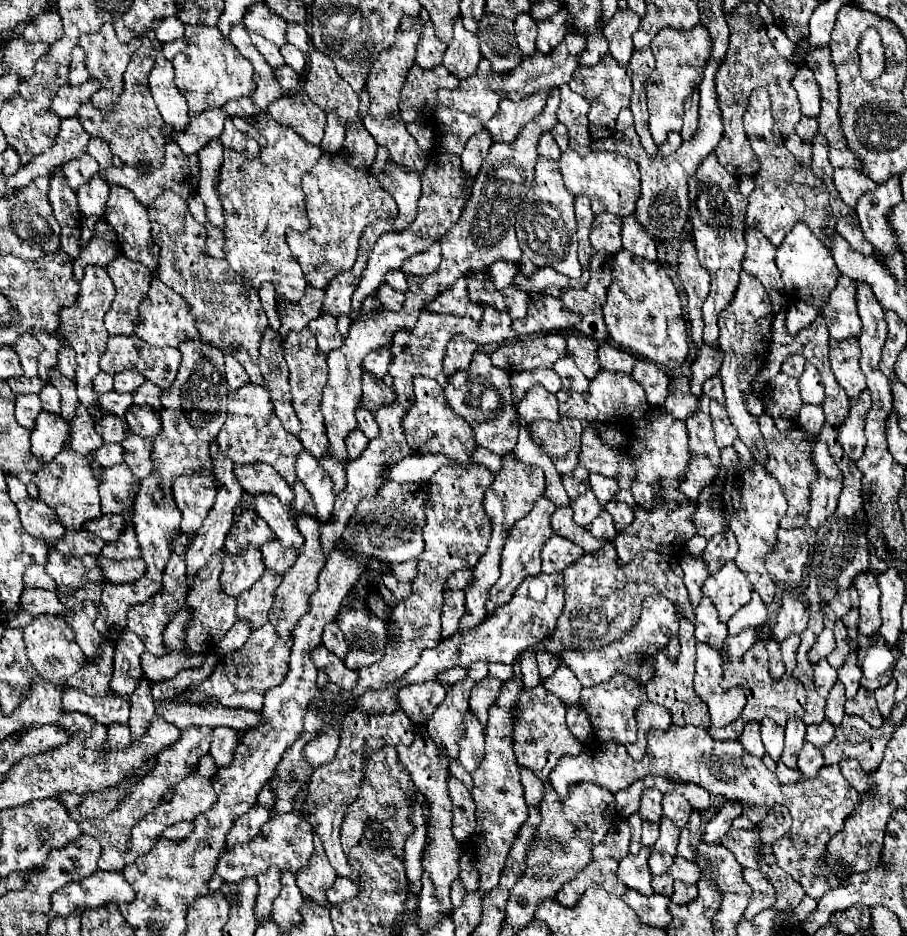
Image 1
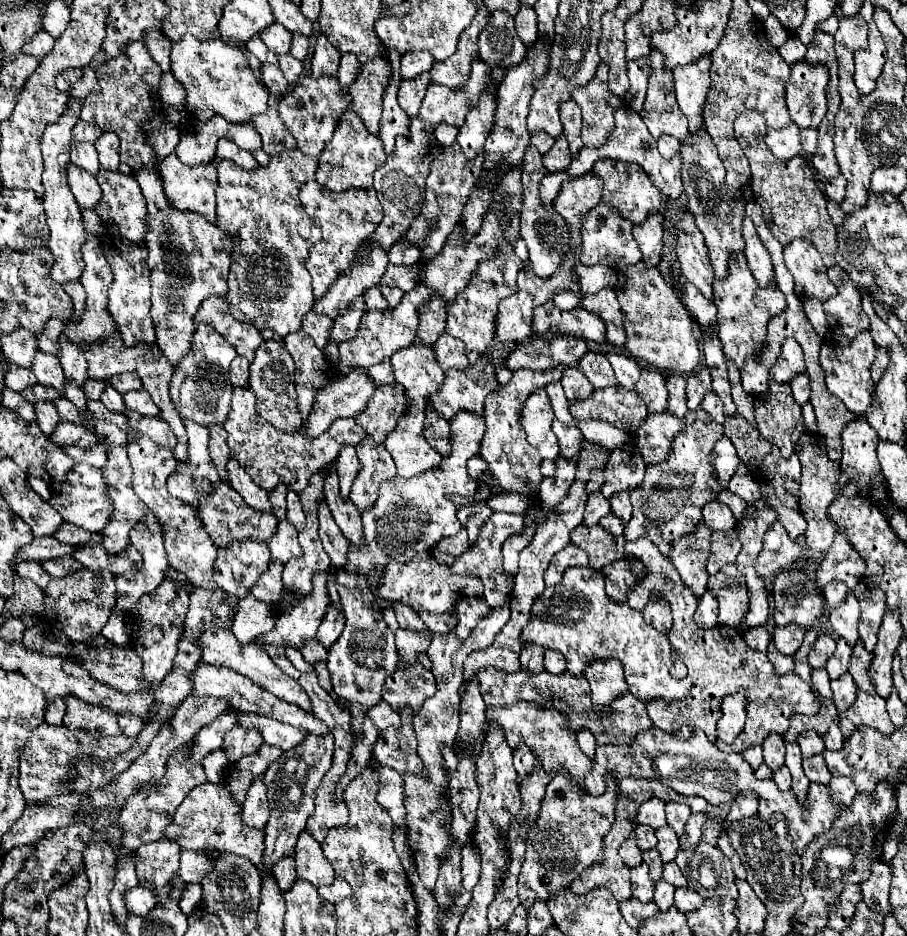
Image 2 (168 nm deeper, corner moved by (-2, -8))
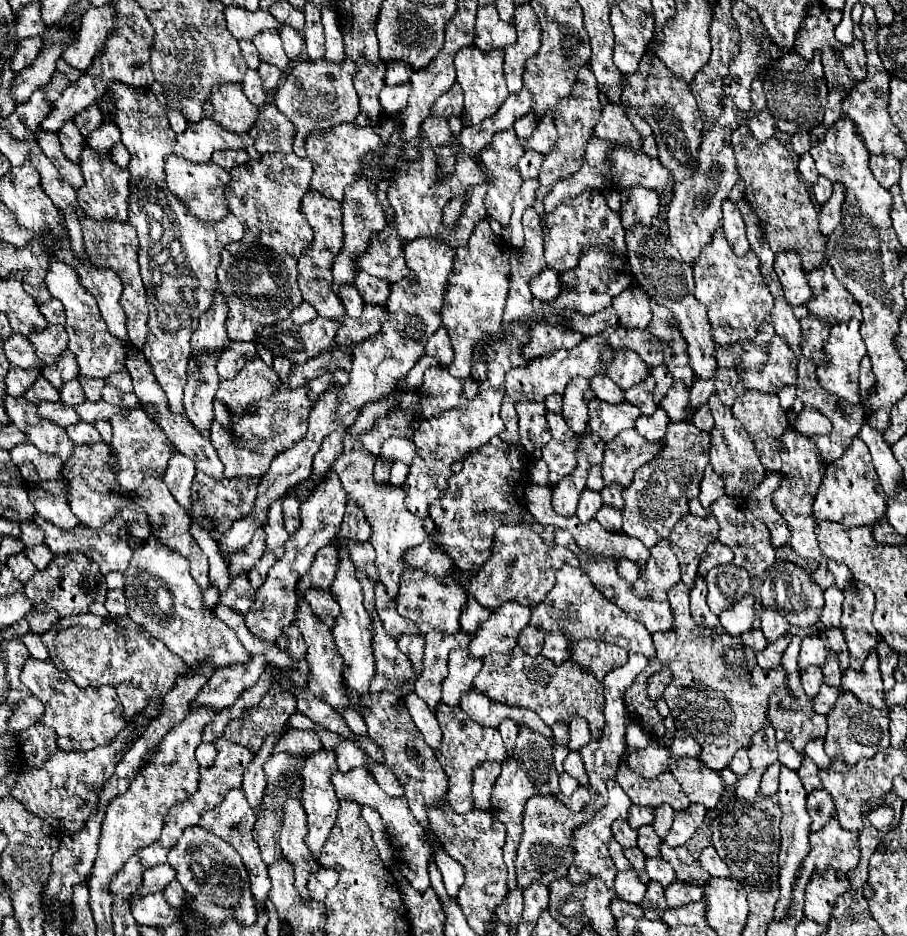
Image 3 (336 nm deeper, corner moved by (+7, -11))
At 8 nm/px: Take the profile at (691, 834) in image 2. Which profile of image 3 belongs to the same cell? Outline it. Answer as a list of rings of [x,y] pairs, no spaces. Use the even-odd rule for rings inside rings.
[[[700,802],[690,804],[686,810],[678,810],[674,814],[674,824],[672,824],[668,836],[664,838],[664,842],[672,848],[686,844],[692,838],[692,834],[702,826],[704,818],[706,818],[706,806]]]

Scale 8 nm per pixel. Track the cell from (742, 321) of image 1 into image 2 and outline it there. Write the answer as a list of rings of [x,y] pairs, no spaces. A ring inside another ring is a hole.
[[[743,253],[731,257],[729,275],[723,281],[719,279],[713,281],[713,293],[715,293],[713,303],[719,309],[717,323],[719,323],[719,339],[723,343],[725,357],[729,357],[737,365],[737,369],[741,369],[749,355],[757,355],[763,349],[769,319],[785,309],[783,293],[779,293],[775,285],[767,285],[767,287],[757,285],[755,277],[747,267]]]

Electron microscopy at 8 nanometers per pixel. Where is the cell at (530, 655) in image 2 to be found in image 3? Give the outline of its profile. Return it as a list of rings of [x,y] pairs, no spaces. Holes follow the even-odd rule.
[[[528,624],[518,636],[518,644],[522,644],[522,648],[526,648],[526,652],[530,652],[532,656],[540,654],[542,640],[544,640],[544,630],[536,628],[532,624]]]

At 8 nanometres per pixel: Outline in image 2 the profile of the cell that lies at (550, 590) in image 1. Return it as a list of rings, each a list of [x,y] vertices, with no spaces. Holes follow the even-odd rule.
[[[571,567],[563,573],[563,581],[547,587],[531,607],[531,619],[525,625],[521,645],[541,645],[545,649],[561,651],[567,661],[567,671],[573,677],[583,677],[593,661],[617,659],[625,669],[629,691],[641,699],[683,699],[691,689],[691,679],[673,679],[669,667],[673,663],[669,639],[643,621],[643,615],[627,603],[613,603],[603,585],[603,575],[589,567]]]

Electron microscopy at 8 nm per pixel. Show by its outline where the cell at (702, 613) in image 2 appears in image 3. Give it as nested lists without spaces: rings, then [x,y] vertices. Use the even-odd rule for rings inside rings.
[[[698,576],[694,588],[690,590],[690,612],[692,612],[694,620],[698,620],[698,624],[712,628],[718,624],[718,616],[714,612],[710,612],[710,608],[706,604],[706,594],[708,594],[706,582],[702,576]]]

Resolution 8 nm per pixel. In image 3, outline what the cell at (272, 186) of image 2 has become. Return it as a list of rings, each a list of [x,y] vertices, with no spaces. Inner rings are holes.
[[[274,154],[262,156],[260,160],[250,160],[230,172],[234,180],[226,186],[228,208],[244,226],[244,238],[234,242],[228,252],[222,252],[222,260],[218,264],[218,284],[222,294],[226,296],[226,304],[230,308],[226,318],[226,330],[230,340],[246,340],[252,342],[258,338],[258,332],[266,324],[274,324],[278,320],[286,320],[290,312],[302,302],[302,294],[296,282],[296,262],[298,256],[312,244],[312,228],[308,226],[306,216],[300,210],[302,198],[308,192],[312,164],[308,158],[298,158],[296,154]]]

